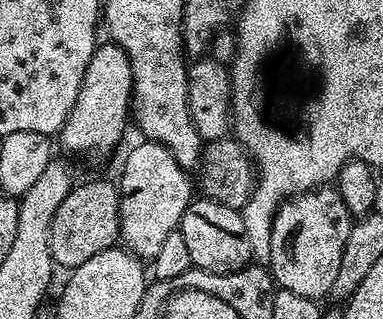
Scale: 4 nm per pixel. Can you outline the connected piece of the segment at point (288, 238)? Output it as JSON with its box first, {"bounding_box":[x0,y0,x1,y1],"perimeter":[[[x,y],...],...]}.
{"bounding_box":[266,186,353,301],"perimeter":[[[317,186],[288,197],[272,219],[270,258],[266,267],[273,281],[280,288],[302,294],[302,298],[319,301],[320,296],[327,297],[334,286],[334,278],[338,278],[342,250],[346,250],[346,238],[350,238],[353,223],[346,202],[342,202],[335,187]]]}

